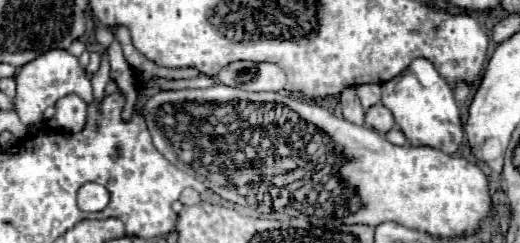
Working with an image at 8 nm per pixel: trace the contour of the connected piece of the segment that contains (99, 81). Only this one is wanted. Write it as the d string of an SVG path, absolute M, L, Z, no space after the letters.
M102 54L102 64L100 64L100 72L96 72L96 76L92 78L92 88L94 88L94 98L100 102L104 98L104 86L110 80L110 64L108 64L108 54Z

